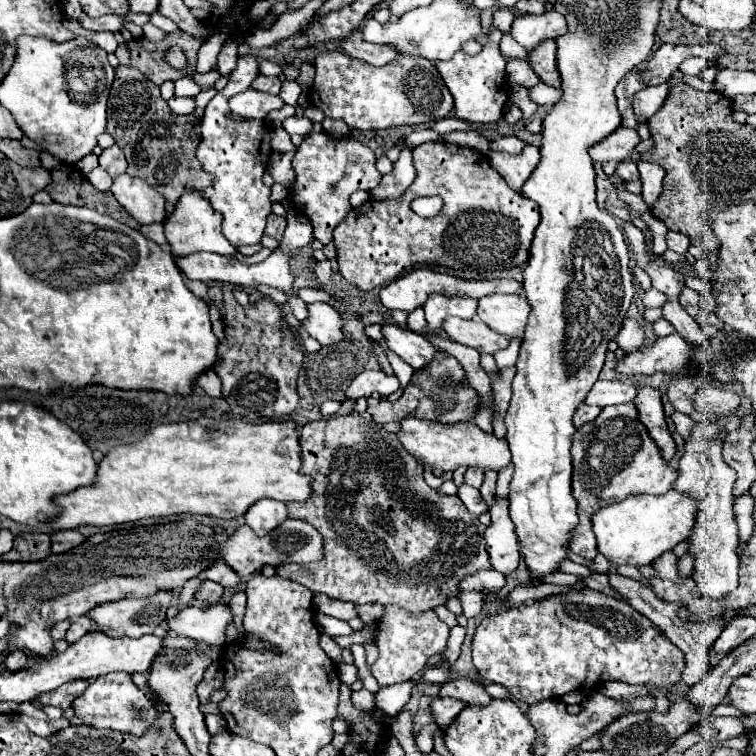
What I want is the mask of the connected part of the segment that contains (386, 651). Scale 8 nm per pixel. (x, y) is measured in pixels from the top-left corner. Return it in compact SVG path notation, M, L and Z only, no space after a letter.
M386 604L384 614L378 622L378 636L374 644L380 654L372 664L372 676L380 686L390 686L398 682L412 680L414 674L420 674L426 668L430 656L436 656L446 650L450 628L436 616L434 610L426 610L422 614L410 614L408 610L400 610L400 606Z

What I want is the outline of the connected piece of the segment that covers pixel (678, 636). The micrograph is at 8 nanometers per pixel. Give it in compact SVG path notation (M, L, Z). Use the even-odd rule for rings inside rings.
M614 574L614 576L610 576L610 586L616 588L622 596L626 596L626 598L628 598L628 604L630 604L632 608L636 608L636 610L638 610L640 614L644 614L648 620L652 620L652 622L684 652L686 668L682 670L682 682L684 682L686 686L694 686L694 684L702 682L711 668L709 649L722 631L717 622L713 620L709 622L684 622L684 620L680 620L680 618L676 616L678 604L670 604L670 602L664 602L664 600L658 600L656 594L652 592L652 588L646 586L644 582L638 582L638 580L632 580L632 578Z

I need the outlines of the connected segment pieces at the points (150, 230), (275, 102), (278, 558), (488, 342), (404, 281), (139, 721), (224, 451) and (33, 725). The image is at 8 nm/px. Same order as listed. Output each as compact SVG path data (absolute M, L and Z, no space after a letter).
M148 224L148 226L140 226L138 232L144 234L146 238L150 238L152 242L160 244L160 246L166 244L166 236L164 236L164 228L162 228L162 224Z
M252 88L230 98L230 110L248 120L254 120L254 118L264 120L268 116L268 112L282 108L282 106L284 106L284 102L280 96L258 92Z
M286 520L282 522L282 526L278 526L276 530L272 530L268 536L260 538L254 534L252 528L248 526L240 526L224 544L222 544L222 558L226 560L226 564L240 576L240 578L250 578L252 574L260 572L262 566L270 564L270 566L282 566L282 564L308 564L314 560L322 560L324 554L324 542L322 542L322 534L310 526L308 522L302 520Z
M446 318L444 322L444 332L448 334L450 340L474 348L480 354L494 354L498 350L504 350L508 346L508 338L490 330L486 324L482 324L478 318L474 320L462 320L462 318Z
M416 268L408 274L402 274L400 278L392 280L388 286L384 286L380 290L380 300L382 304L388 308L388 310L406 310L406 312L412 312L414 308L422 306L426 302L426 298L432 294L432 292L438 292L438 294L446 294L446 296L454 296L454 294L468 294L468 296L474 296L474 298L482 298L486 294L518 294L520 292L520 282L516 280L490 280L490 282L462 282L462 280L456 280L454 276L450 274L440 274L440 272L434 272L430 268Z
M128 674L99 676L82 695L74 700L72 710L74 710L74 718L70 720L72 726L86 724L86 726L94 726L94 728L130 732L136 736L146 734L148 728L154 724L154 720L160 714L160 706L154 706L154 702L150 702L146 698L146 694L132 682L132 678Z
M204 418L204 424L200 420L190 420L190 422L178 422L178 424L160 424L156 426L148 436L144 436L138 444L122 444L112 448L102 462L98 464L98 480L94 486L78 488L66 496L58 496L56 504L62 506L62 514L52 520L52 526L56 530L66 530L66 528L78 528L82 524L92 524L92 526L114 526L114 524L124 524L124 522L134 522L140 518L162 518L162 516L174 516L174 514L206 514L206 516L216 516L216 518L236 518L242 516L250 504L262 498L272 498L280 502L304 502L310 498L312 488L310 488L310 476L302 476L302 448L298 442L298 432L296 424L292 420L286 422L264 422L264 424L248 424L242 420L212 420Z
M22 716L22 720L24 720L24 724L30 726L30 730L32 730L34 734L38 734L38 736L42 736L42 734L54 734L52 726L50 726L48 722L44 722L44 720L34 720L34 718L28 718L28 716Z

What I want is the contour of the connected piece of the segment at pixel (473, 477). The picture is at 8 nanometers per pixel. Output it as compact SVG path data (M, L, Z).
M468 468L466 474L464 474L464 478L466 478L466 484L470 484L474 488L480 488L482 482L484 482L484 472L478 470L478 468Z

